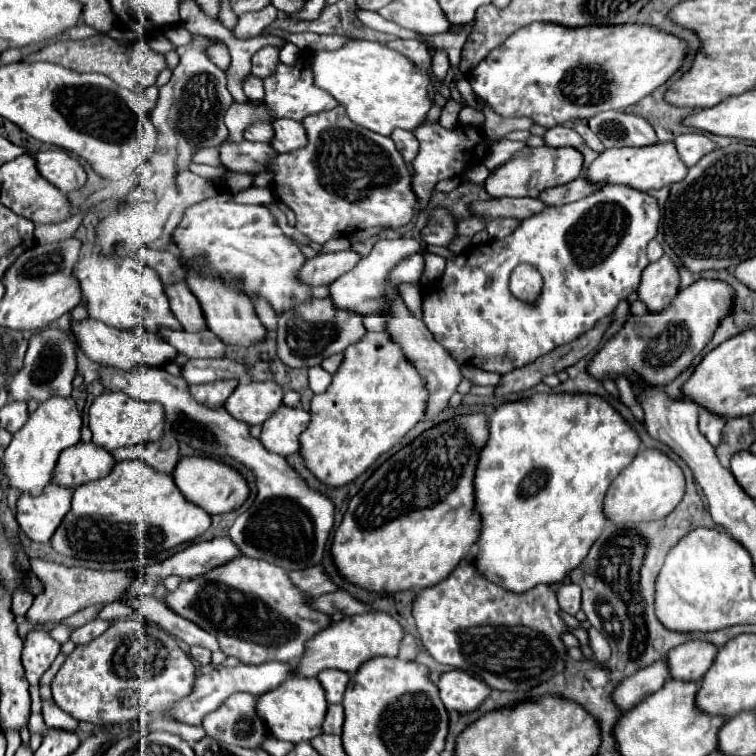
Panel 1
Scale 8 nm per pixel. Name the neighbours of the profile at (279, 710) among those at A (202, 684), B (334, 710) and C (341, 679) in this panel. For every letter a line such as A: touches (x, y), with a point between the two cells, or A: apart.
A: touches (278, 685)
B: touches (323, 718)
C: touches (323, 690)

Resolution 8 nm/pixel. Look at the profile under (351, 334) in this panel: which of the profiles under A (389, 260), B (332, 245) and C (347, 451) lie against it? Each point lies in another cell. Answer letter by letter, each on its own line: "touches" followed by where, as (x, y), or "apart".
A: touches (344, 308)
B: apart
C: touches (354, 343)

